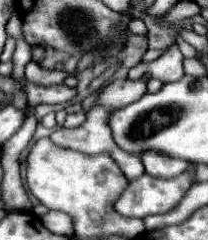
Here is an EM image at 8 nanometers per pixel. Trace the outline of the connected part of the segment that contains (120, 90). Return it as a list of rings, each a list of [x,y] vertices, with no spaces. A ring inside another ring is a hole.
[[[116,80],[112,84],[108,84],[100,94],[98,94],[98,100],[96,104],[102,104],[102,106],[108,106],[108,108],[122,108],[130,102],[136,102],[142,94],[146,92],[146,82],[136,80],[136,82],[130,82],[130,80]]]

